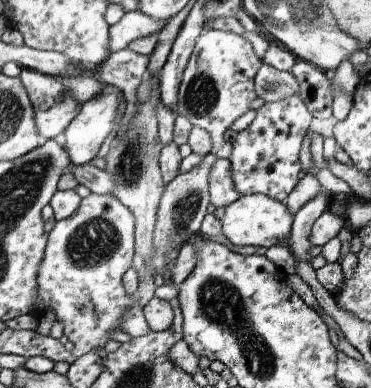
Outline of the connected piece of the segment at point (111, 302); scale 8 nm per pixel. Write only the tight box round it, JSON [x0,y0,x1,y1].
[36,193,136,357]

